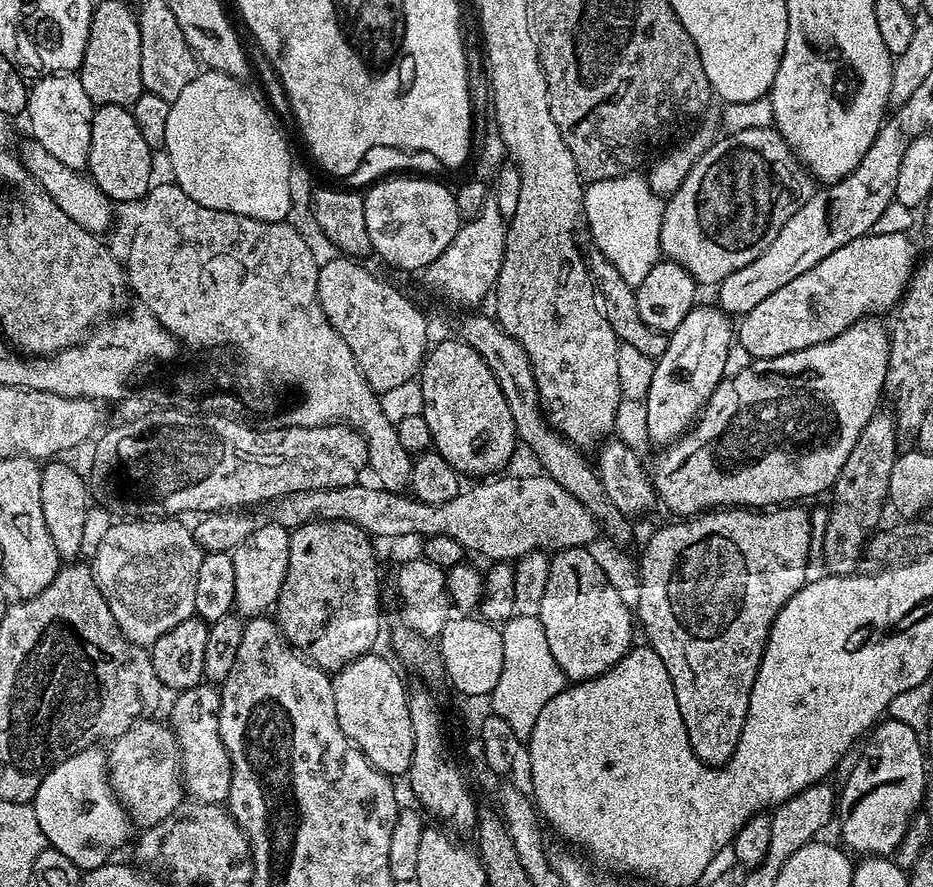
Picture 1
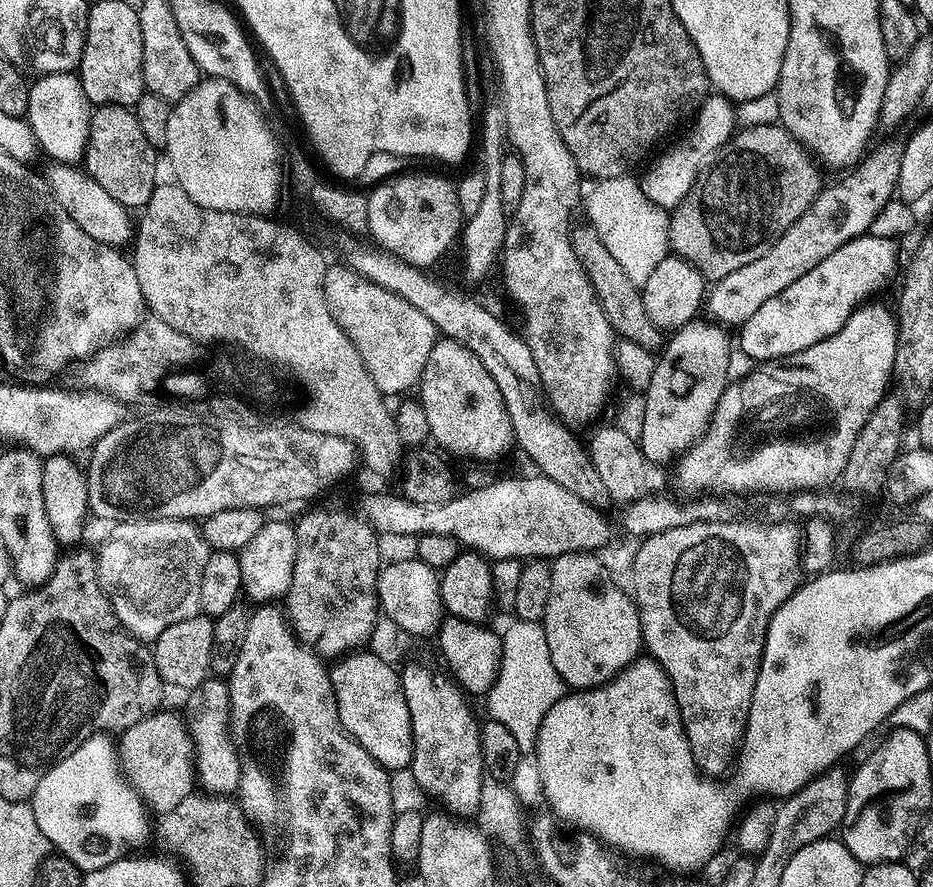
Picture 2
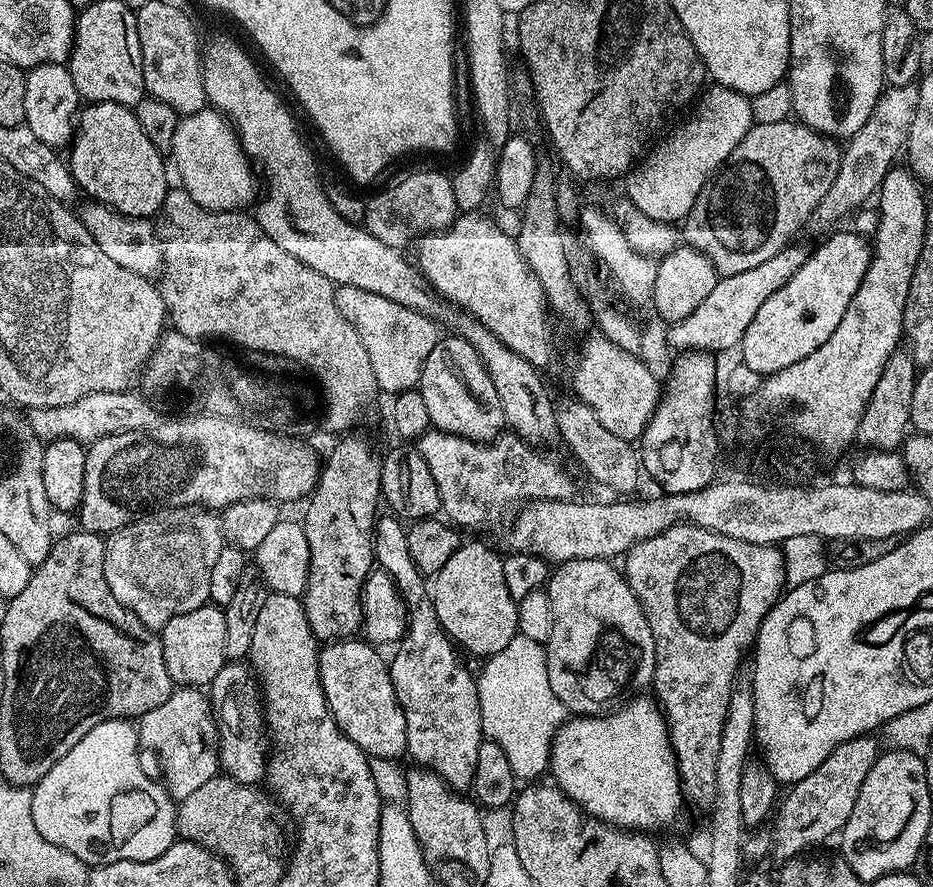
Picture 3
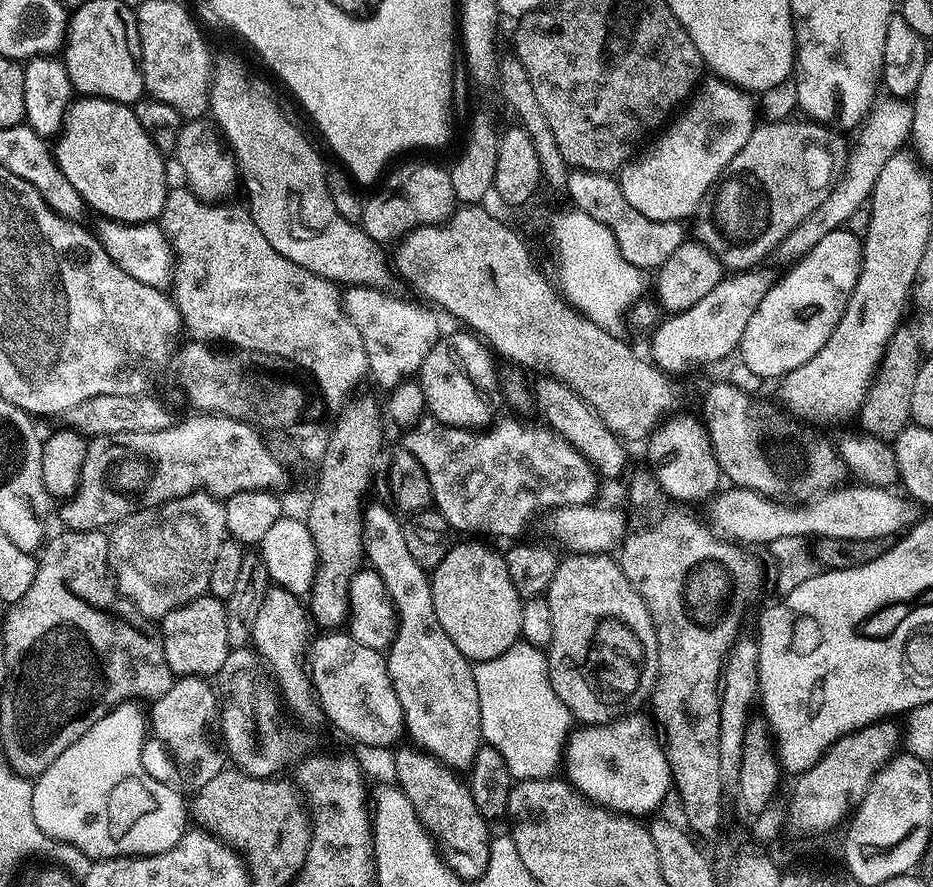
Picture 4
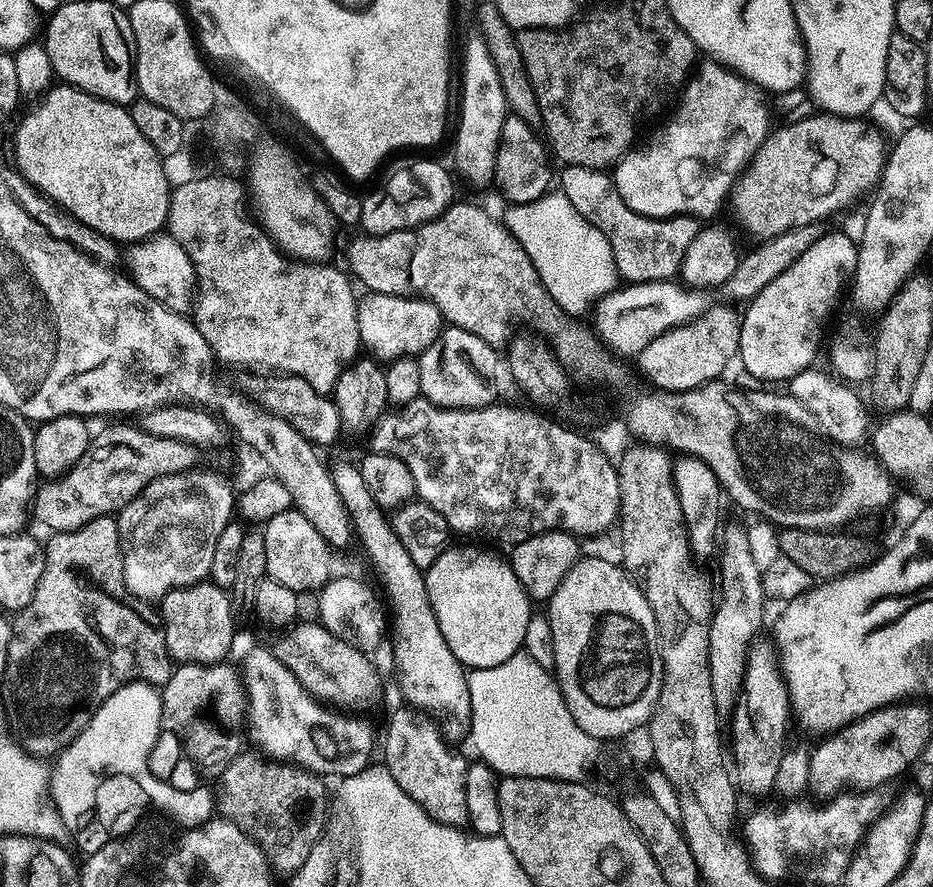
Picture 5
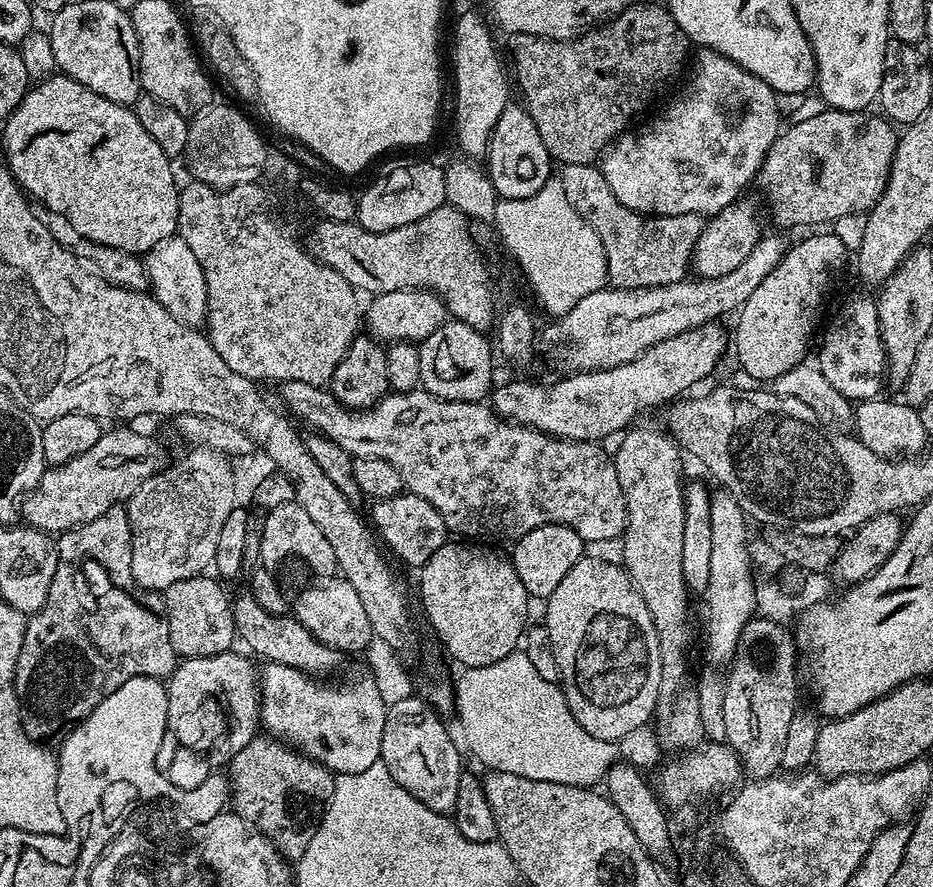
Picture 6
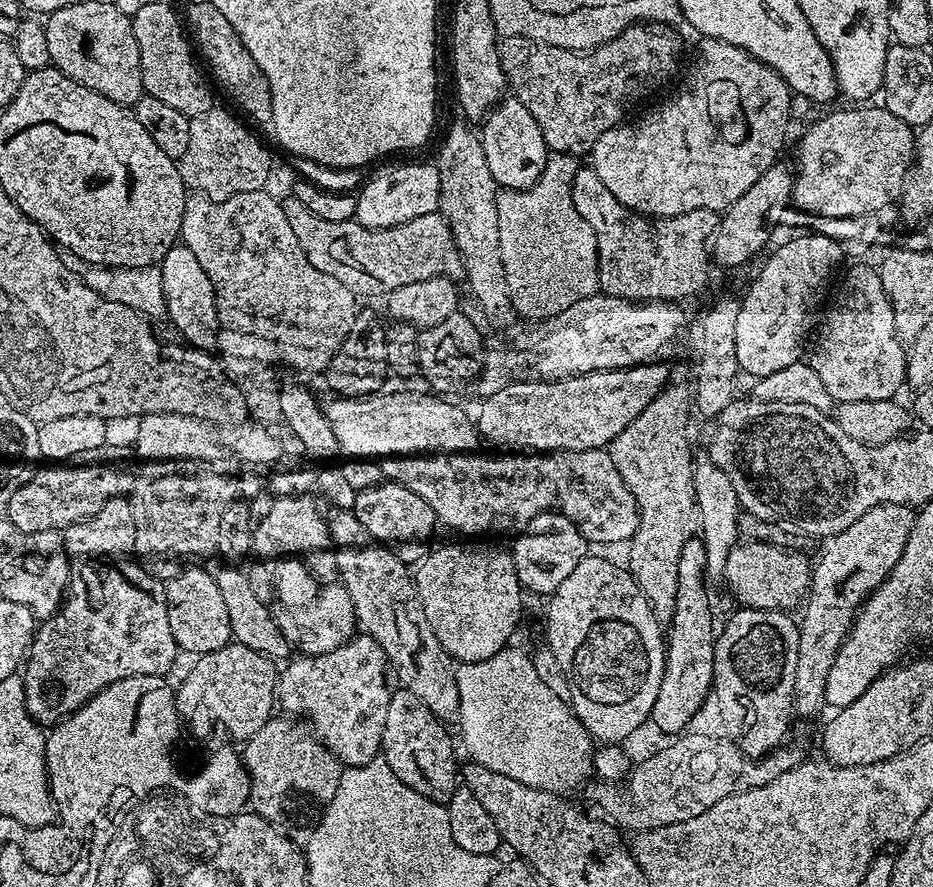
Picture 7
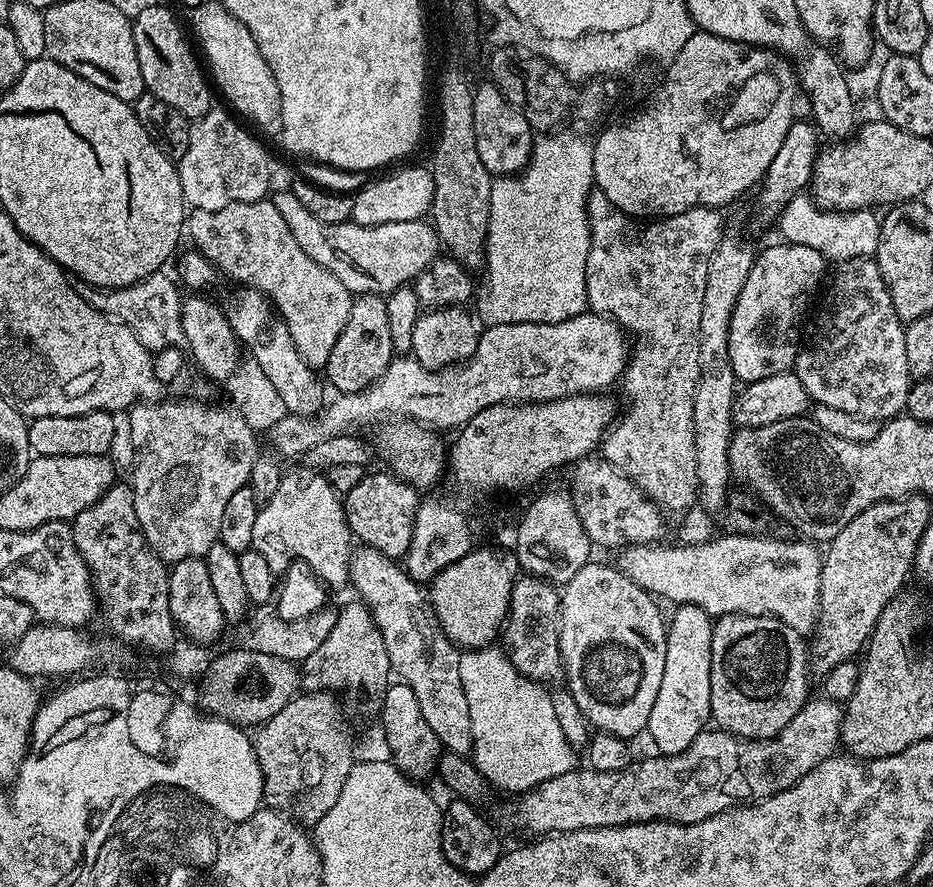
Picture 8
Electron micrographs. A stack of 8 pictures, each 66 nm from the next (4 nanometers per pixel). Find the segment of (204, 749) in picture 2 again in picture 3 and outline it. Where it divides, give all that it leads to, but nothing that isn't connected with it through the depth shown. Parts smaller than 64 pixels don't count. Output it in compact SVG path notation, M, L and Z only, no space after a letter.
M225 662L222 670L218 670L218 674L212 679L210 699L216 714L223 775L232 777L240 784L259 785L266 776L270 740L266 735L265 721L259 716L262 710L262 693L251 667L244 662Z

